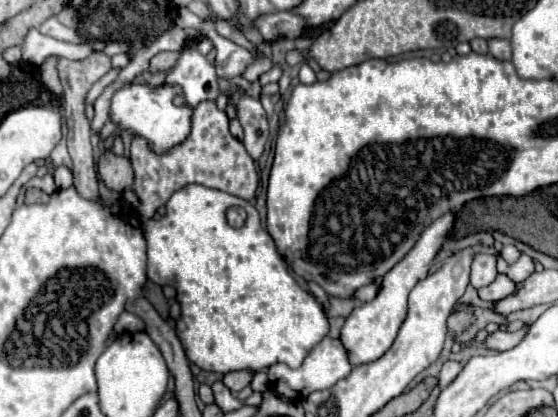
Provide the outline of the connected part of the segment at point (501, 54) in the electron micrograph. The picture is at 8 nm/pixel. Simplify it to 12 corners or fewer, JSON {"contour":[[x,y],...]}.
{"contour":[[502,38],[488,40],[490,54],[498,60],[510,60],[510,42]]}

